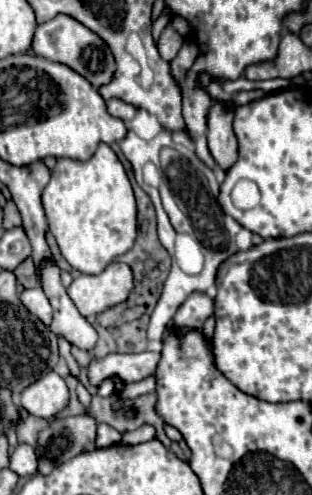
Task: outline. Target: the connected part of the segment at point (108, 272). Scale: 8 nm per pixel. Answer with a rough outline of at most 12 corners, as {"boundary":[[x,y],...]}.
{"boundary":[[110,263],[100,275],[78,275],[68,287],[90,317],[124,303],[132,269]]}

